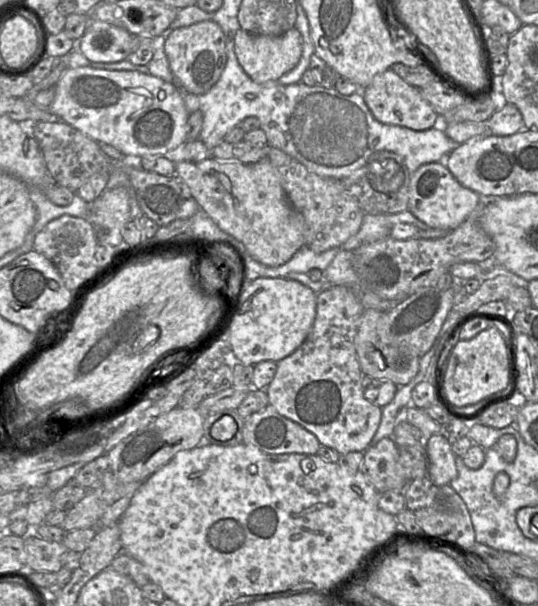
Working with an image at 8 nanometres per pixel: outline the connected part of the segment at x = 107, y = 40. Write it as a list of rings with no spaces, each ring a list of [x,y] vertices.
[[[88,16],[88,27],[83,36],[74,41],[74,48],[91,62],[113,63],[126,60],[130,52],[131,39],[132,35],[125,29],[106,22],[90,20]]]

